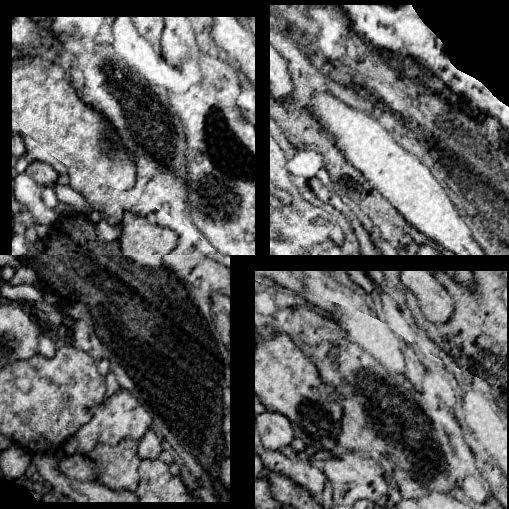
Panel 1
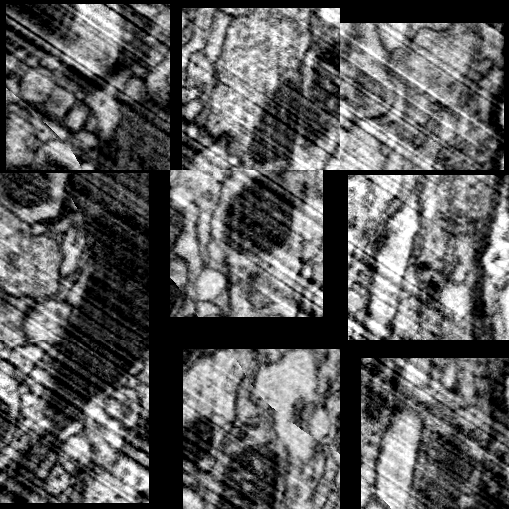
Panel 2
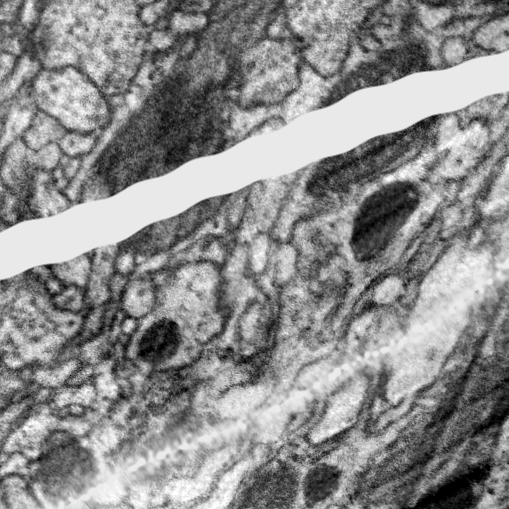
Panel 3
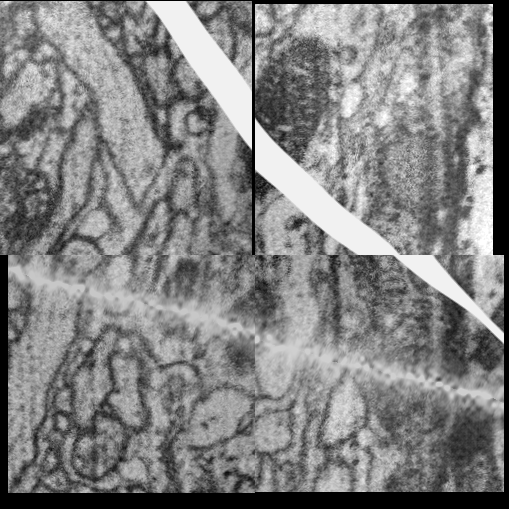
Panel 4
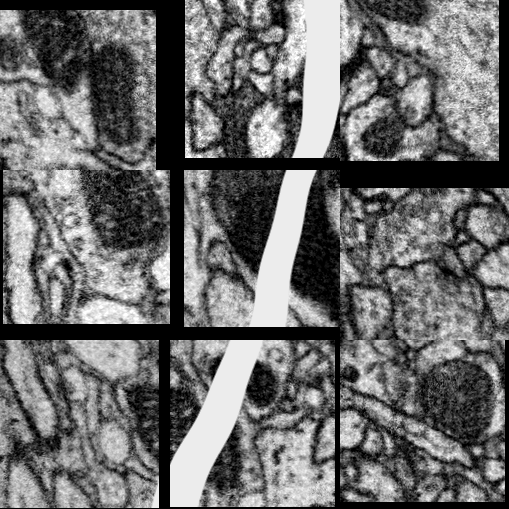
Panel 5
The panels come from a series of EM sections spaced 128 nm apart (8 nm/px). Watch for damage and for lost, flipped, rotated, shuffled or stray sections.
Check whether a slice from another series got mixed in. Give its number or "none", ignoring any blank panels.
none

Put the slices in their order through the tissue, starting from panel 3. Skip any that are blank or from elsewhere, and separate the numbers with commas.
3, 1, 2, 5, 4

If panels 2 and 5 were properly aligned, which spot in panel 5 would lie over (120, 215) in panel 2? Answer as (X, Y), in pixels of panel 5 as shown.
(270, 181)

